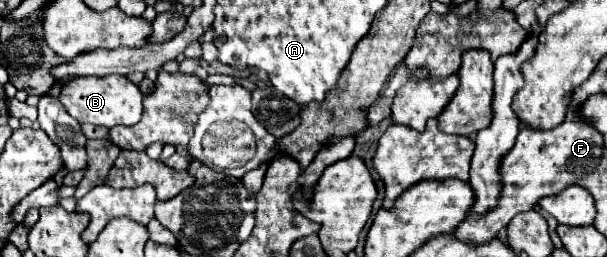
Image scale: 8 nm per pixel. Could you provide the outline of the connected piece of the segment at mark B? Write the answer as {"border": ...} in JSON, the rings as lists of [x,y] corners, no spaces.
{"border":[[[77,77],[63,87],[59,101],[79,123],[93,123],[111,129],[115,125],[135,125],[141,119],[143,95],[139,87],[133,85],[127,77]]]}

